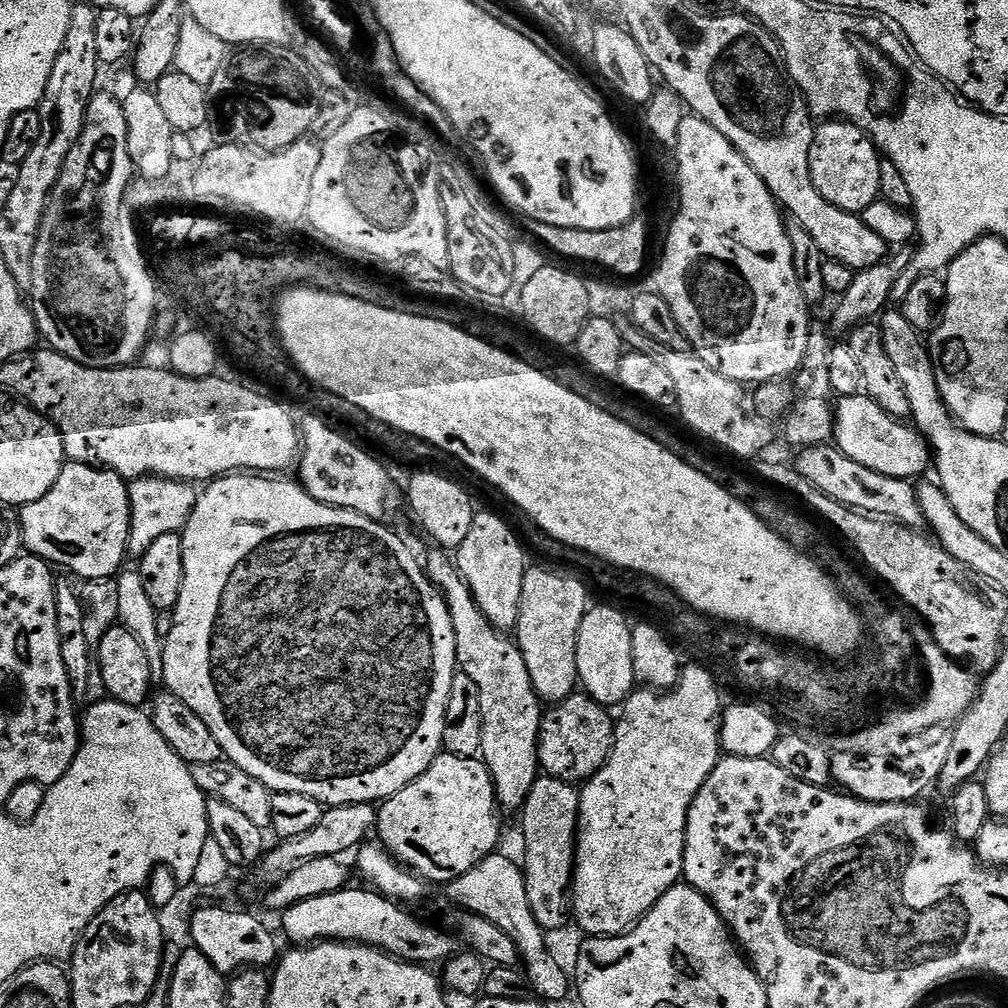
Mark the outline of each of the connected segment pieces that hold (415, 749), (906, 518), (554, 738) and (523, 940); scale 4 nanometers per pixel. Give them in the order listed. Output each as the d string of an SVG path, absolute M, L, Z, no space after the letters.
M229 474L219 480L213 480L207 485L205 492L201 491L196 498L196 505L192 511L190 522L186 525L182 533L182 550L184 551L184 581L182 582L182 594L178 598L174 609L174 630L171 631L168 639L163 641L165 672L162 681L163 687L171 692L206 726L210 726L210 734L218 738L218 746L221 753L227 759L233 760L246 774L253 778L258 778L268 787L268 791L275 794L277 792L293 792L294 794L306 794L306 798L314 798L321 806L331 806L333 804L376 804L389 800L402 786L410 786L414 778L421 776L425 770L434 762L434 758L439 756L444 747L444 727L446 726L446 702L450 702L450 686L454 682L458 671L456 662L456 643L454 642L454 622L450 622L450 610L448 601L444 599L439 588L430 579L427 571L416 561L416 556L404 545L404 540L400 536L395 536L388 529L387 523L379 520L371 520L357 512L351 512L345 508L335 508L329 504L318 502L308 491L301 488L299 483L284 478L269 478L264 474Z
M831 443L805 448L797 456L800 457L794 461L796 472L802 474L802 478L806 478L810 486L822 490L822 494L834 498L839 504L881 520L891 520L893 524L901 524L907 528L920 530L925 527L922 506L918 506L916 497L916 484L912 480L878 474L878 470L870 470L854 462L854 458L846 458Z
M574 694L543 713L538 758L543 775L569 782L586 782L610 758L616 741L616 720L609 709L587 694Z
M493 854L487 856L482 862L478 862L466 874L459 876L457 880L451 880L443 885L450 899L456 900L457 909L471 912L473 916L486 918L486 922L494 922L514 942L514 946L520 951L522 969L528 975L528 984L533 988L535 995L541 1001L564 1000L570 992L570 972L556 961L554 953L548 949L549 937L543 928L538 926L534 918L534 910L530 910L530 897L526 895L526 878L524 869L516 864L508 856Z

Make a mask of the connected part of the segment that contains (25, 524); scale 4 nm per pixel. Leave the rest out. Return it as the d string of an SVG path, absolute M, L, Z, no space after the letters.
M75 462L65 463L62 474L58 474L58 482L54 482L54 486L50 486L50 490L46 490L46 494L42 494L42 498L38 498L38 502L30 502L19 509L20 525L24 535L24 548L29 553L41 556L53 566L61 564L62 567L69 568L74 575L81 576L81 581L84 582L115 577L117 575L115 572L123 566L124 560L126 561L128 556L128 539L130 538L130 494L128 493L128 485L129 481L110 468L99 468L91 464L77 464Z

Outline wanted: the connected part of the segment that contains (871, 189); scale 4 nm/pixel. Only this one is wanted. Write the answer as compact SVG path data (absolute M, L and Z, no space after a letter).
M839 118L821 123L812 133L810 178L818 194L822 194L830 206L838 206L838 210L863 214L866 206L881 199L881 159L881 153L871 136Z

